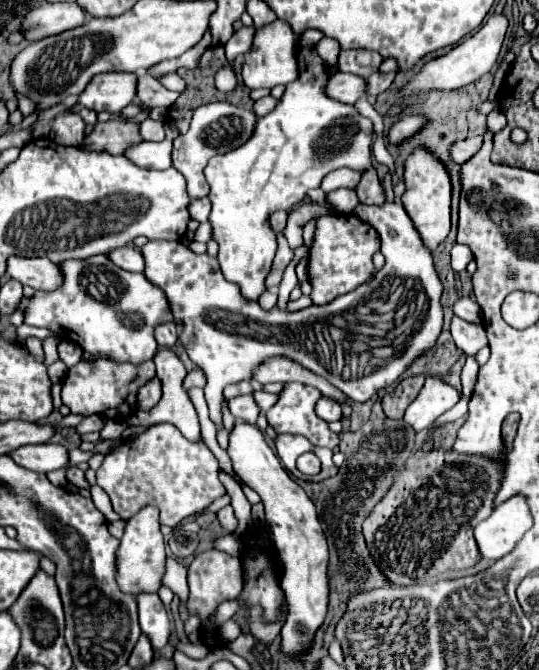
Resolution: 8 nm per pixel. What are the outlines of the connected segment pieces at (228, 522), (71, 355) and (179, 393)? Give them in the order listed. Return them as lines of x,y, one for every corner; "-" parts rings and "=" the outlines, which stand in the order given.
230,505
223,507
217,512
217,519
224,529
230,533
235,533
238,522
234,516
233,508
=
60,342
58,352
60,352
60,360
68,368
74,366
74,364
78,364
80,358
82,358
82,348
78,348
78,344
74,344
74,342
=
160,348
154,356
154,364
156,364
156,376
158,380
162,382
162,398
160,402
150,410
150,412
136,412
132,414
132,418
128,420
130,424
162,424
162,422
168,422
168,424
174,424
188,440
198,440
202,442
202,432
200,432
200,422
198,422
198,414
194,410
194,404
184,388
184,378
186,378
186,368
184,364
180,362
180,358
168,350
168,348

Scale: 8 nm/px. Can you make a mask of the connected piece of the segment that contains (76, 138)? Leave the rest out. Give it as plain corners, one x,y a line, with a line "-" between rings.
64,112
52,120
50,138
54,138
54,142
60,146
80,146
84,140
84,132
86,124
80,114

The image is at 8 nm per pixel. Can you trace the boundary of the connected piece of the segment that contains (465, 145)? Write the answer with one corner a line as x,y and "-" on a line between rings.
474,136
474,138
466,138
466,140
456,142
452,146
454,162
456,164
464,164
466,160
470,160
482,148
482,142
484,142
484,136

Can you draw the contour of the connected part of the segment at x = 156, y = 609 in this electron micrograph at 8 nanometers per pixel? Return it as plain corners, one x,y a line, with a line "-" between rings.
142,592
142,596
138,596
138,614
140,628
150,638
154,650
164,648
168,644
168,636
172,630
164,604
156,592

